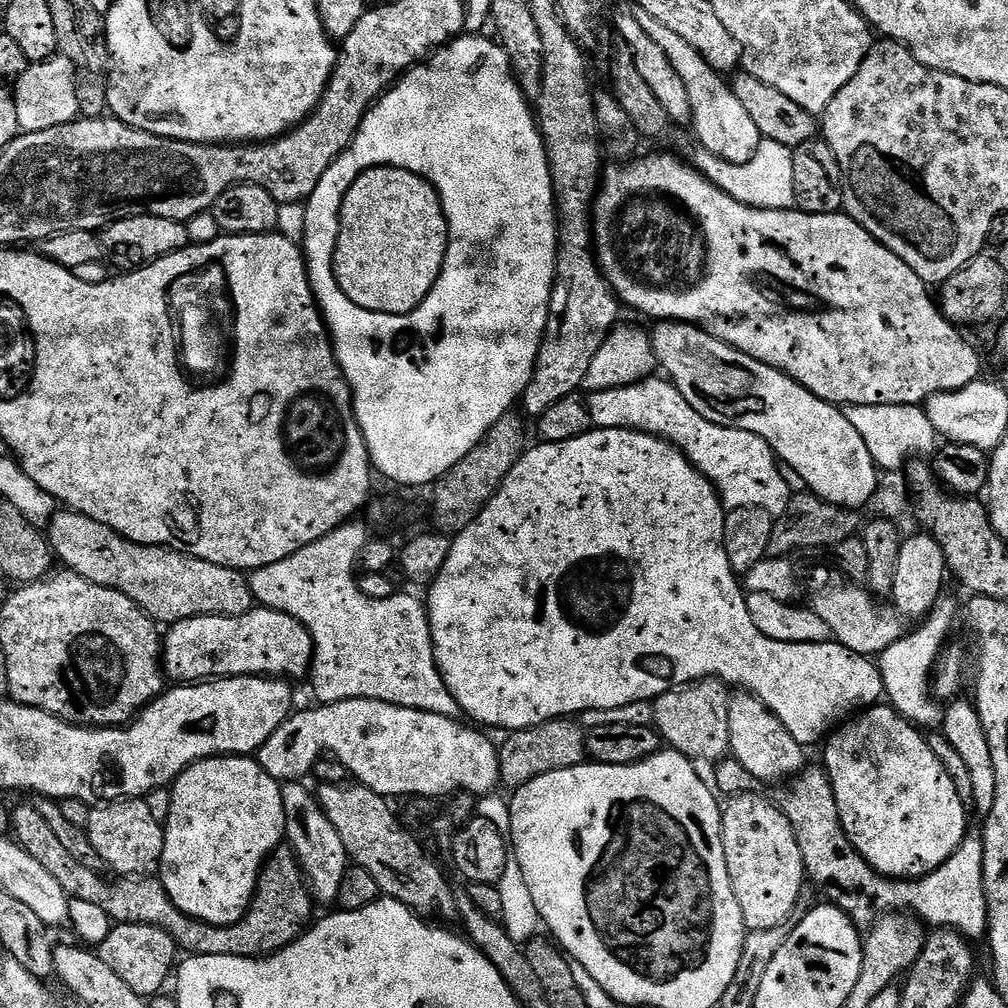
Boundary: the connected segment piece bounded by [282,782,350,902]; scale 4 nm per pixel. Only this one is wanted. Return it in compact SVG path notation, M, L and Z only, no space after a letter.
M288 782L282 787L282 802L286 814L287 843L292 849L293 856L300 863L300 871L303 872L305 881L311 895L317 901L335 901L338 890L342 886L342 878L350 867L350 857L346 846L342 846L342 838L338 838L338 832L334 826L330 826L330 820L320 809L319 799L312 796L304 789L300 782Z

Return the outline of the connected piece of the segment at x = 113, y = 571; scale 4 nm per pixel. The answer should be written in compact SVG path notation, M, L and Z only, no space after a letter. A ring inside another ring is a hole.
M57 511L48 523L46 539L52 546L55 559L59 563L61 560L64 563L61 565L67 571L76 572L98 586L106 586L126 594L126 598L133 600L146 615L164 626L177 624L191 616L241 616L254 607L252 585L243 571L218 566L214 562L188 556L185 552L175 552L172 548L135 544L133 540L110 530L110 526L102 526L102 522L94 522L94 518L86 518L80 512Z

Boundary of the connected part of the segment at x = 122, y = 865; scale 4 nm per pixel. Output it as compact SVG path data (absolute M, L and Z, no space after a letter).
M121 798L111 802L101 803L93 807L88 814L86 831L90 838L90 846L103 858L109 869L120 872L124 878L140 878L159 865L162 858L162 846L164 845L164 826L150 814L150 809L144 798Z

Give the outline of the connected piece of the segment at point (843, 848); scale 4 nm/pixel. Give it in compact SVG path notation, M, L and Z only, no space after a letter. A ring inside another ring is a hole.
M805 767L788 786L778 799L778 807L792 824L807 879L811 883L813 880L824 895L821 897L845 912L857 929L867 930L880 916L899 912L911 914L933 929L952 929L972 942L987 933L983 839L965 835L958 850L942 866L915 880L893 880L875 872L846 838L828 773L823 767Z

